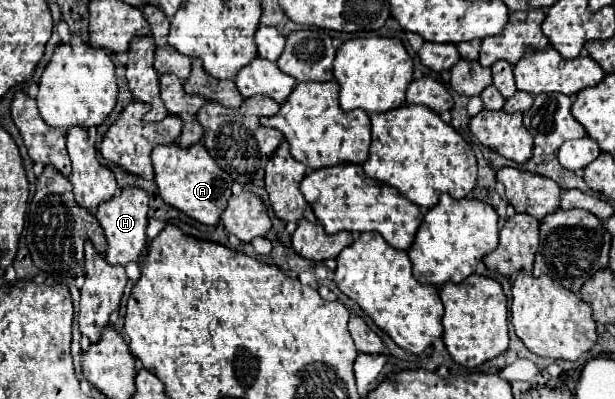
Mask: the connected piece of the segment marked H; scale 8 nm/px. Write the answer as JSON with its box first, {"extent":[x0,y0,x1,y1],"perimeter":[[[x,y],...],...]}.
{"extent":[94,186,148,266],"perimeter":[[[124,186],[118,196],[112,196],[112,200],[106,200],[96,208],[94,216],[100,222],[106,240],[108,240],[108,250],[104,258],[108,264],[122,264],[126,266],[128,262],[138,262],[140,254],[146,248],[146,224],[148,224],[148,192],[138,186]]]}

